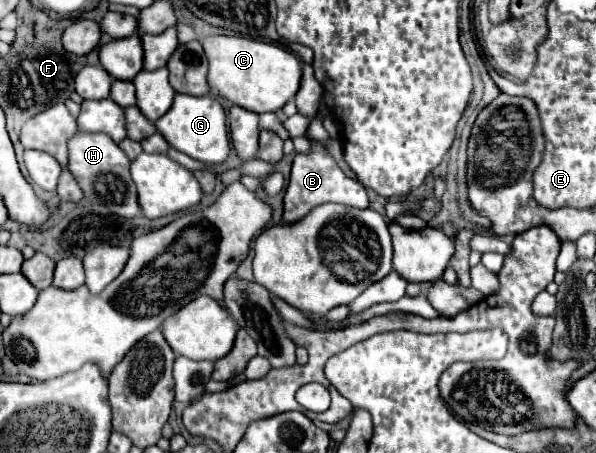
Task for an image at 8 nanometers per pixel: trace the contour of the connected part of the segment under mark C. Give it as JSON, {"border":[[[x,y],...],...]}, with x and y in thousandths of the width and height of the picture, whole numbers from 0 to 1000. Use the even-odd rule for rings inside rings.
{"border":[[[357,77],[342,84],[339,102],[352,137],[352,155],[349,155],[352,194],[366,212],[386,221],[389,230],[399,230],[430,252],[463,247],[500,203],[507,137],[497,119],[483,115],[466,97],[406,77]]]}

